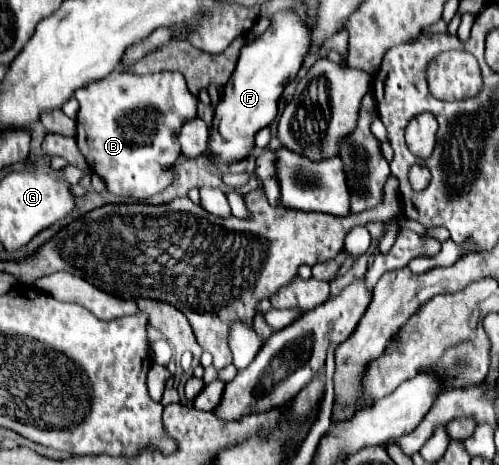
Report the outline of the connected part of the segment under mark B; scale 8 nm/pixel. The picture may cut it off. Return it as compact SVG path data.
M160 71L160 73L146 73L146 75L134 75L134 73L112 73L108 77L104 77L100 83L92 83L92 87L84 87L80 91L76 91L74 95L80 103L80 111L78 111L78 149L80 153L86 157L90 169L106 183L106 189L114 195L122 195L122 197L134 197L134 199L148 199L150 195L160 193L164 187L168 187L172 183L172 171L170 167L174 165L176 157L180 155L180 141L178 141L178 133L182 129L184 123L192 121L194 117L198 117L198 97L188 89L186 79L180 71Z

